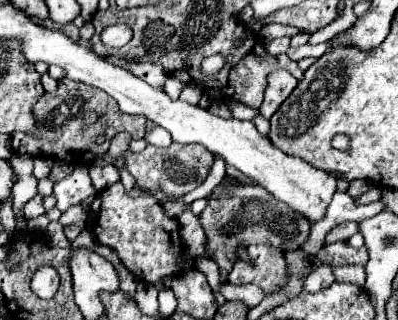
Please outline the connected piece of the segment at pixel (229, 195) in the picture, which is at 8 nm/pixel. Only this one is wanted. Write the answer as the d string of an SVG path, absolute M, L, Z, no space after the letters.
M224 179L224 195L218 203L208 203L202 211L200 223L206 233L206 253L220 267L220 283L226 283L228 273L232 271L238 249L248 245L268 245L282 253L300 249L310 235L310 225L302 215L290 211L284 203L278 203L258 185L244 185L238 179Z

